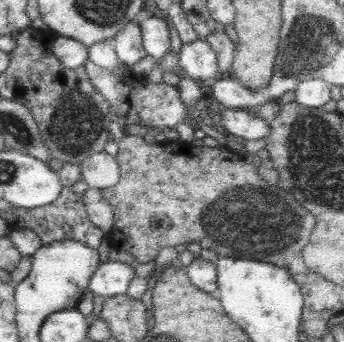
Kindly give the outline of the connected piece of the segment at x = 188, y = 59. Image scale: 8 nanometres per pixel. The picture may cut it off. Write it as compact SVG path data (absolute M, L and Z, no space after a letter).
M200 37L187 44L181 44L177 65L183 73L193 80L212 79L218 77L215 53Z

